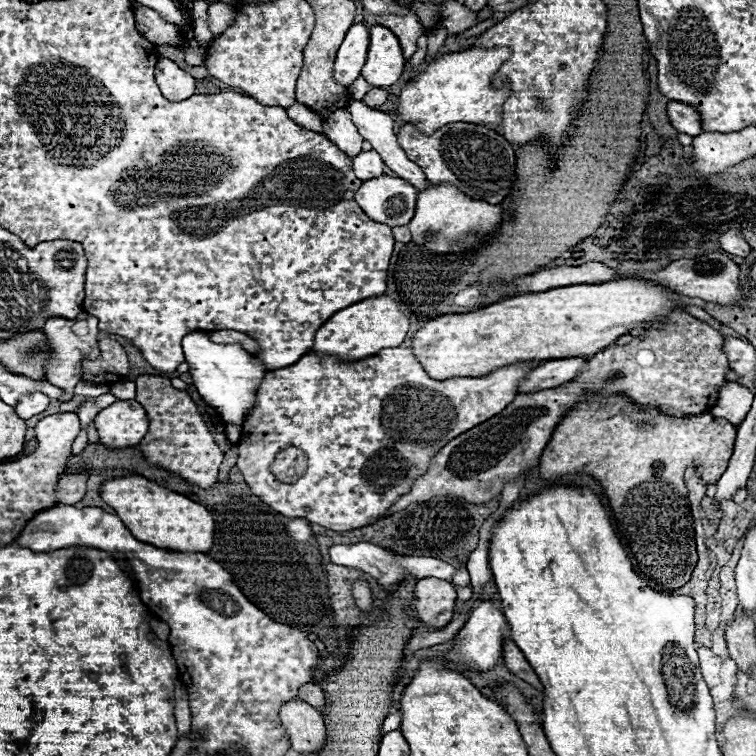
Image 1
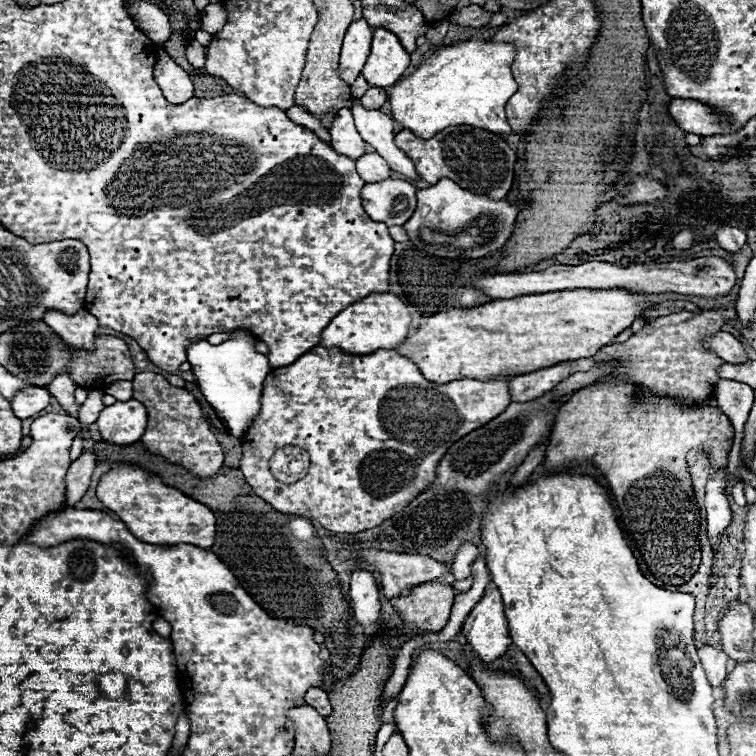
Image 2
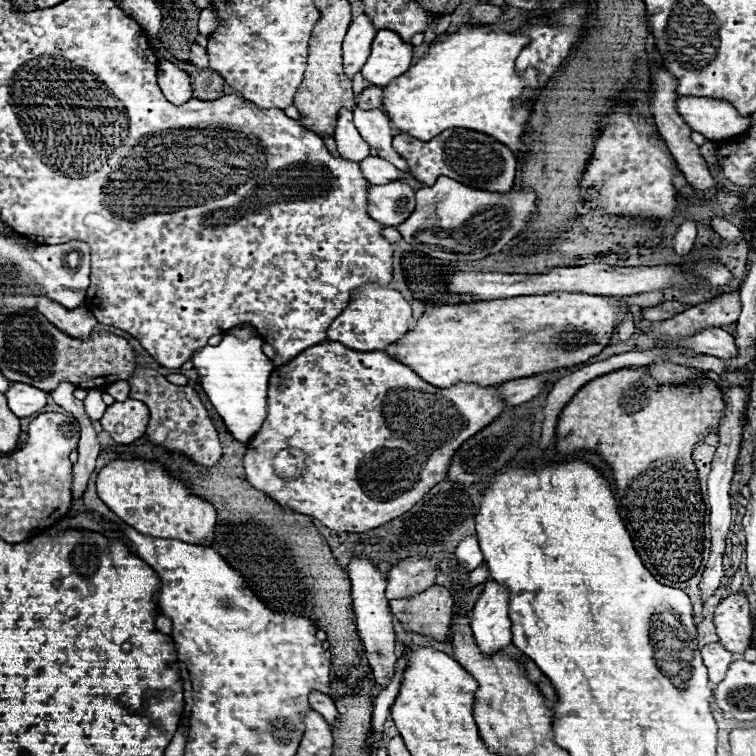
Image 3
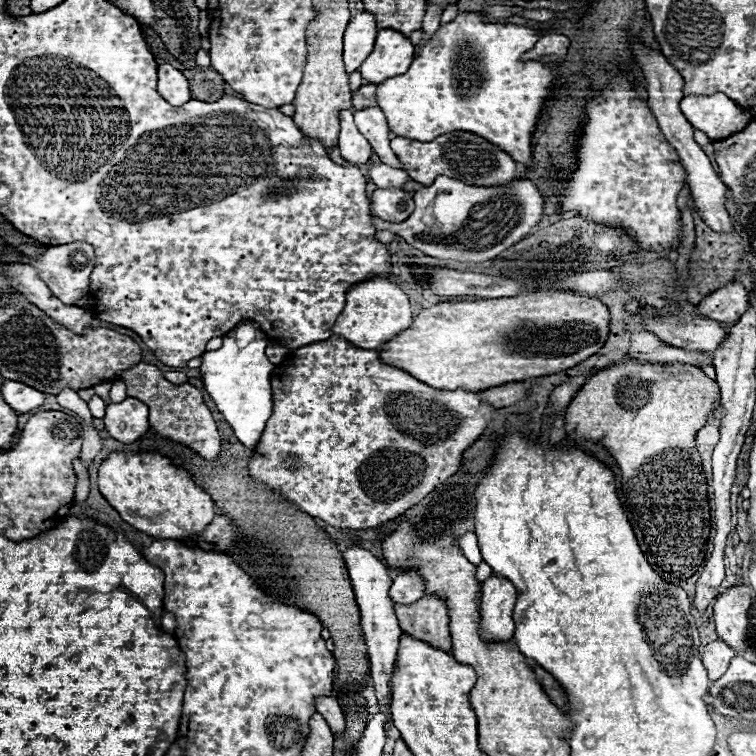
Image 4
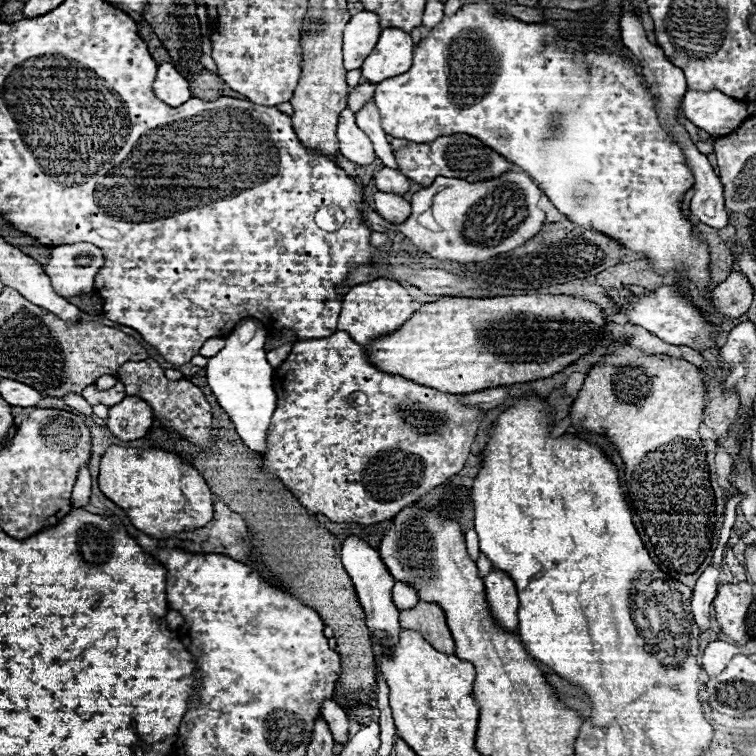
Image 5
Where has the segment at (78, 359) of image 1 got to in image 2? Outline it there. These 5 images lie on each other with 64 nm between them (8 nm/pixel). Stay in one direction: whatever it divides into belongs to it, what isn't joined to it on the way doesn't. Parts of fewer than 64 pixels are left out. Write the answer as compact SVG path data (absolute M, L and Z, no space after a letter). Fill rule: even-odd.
M48 310L44 314L44 322L52 328L54 334L70 348L70 350L94 350L94 338L98 330L98 320L90 316L90 312L80 310L72 316ZM68 372L58 374L52 382L50 382L50 394L58 400L58 404L72 416L78 416L78 404L74 404L74 390L78 388L74 384L74 380L70 378Z

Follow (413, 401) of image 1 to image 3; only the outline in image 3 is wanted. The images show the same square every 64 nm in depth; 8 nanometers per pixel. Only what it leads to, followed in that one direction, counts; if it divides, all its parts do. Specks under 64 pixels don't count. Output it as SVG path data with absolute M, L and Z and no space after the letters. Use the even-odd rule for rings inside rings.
M322 342L318 346L310 346L304 352L300 352L294 360L290 360L288 364L274 368L274 372L268 380L268 414L266 414L258 434L254 434L254 438L248 442L248 450L244 454L246 480L254 488L258 488L262 494L270 496L276 504L288 506L290 510L294 510L298 514L318 518L330 530L336 530L336 532L368 532L368 530L378 528L380 524L384 524L388 520L394 520L394 518L402 516L404 512L408 512L426 492L430 492L430 488L434 488L438 482L444 480L446 468L450 464L450 458L452 458L454 450L464 440L468 440L470 436L480 432L484 426L488 426L492 420L496 420L504 412L506 402L498 394L498 388L500 388L500 384L498 386L478 386L478 384L468 384L468 382L458 382L450 388L434 388L434 386L422 382L422 378L410 366L394 360L386 352L354 352L354 350L350 350L342 344L334 344L334 342L332 344ZM284 448L298 448L298 450L308 454L306 472L292 482L280 480L274 474L274 468L272 468L272 458Z

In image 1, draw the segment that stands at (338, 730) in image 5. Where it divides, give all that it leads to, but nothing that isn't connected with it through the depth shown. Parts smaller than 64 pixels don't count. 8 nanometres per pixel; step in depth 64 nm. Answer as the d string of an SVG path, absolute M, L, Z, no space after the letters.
M308 682L308 684L302 684L300 686L300 698L308 704L312 704L314 708L322 708L324 706L324 692L318 684L314 682Z

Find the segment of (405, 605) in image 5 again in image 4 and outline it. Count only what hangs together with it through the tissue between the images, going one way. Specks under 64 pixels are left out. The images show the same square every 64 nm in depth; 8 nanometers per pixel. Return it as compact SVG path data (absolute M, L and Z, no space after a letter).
M408 568L396 572L388 594L396 604L412 604L424 596L424 588L426 588L426 580L420 576L418 568Z

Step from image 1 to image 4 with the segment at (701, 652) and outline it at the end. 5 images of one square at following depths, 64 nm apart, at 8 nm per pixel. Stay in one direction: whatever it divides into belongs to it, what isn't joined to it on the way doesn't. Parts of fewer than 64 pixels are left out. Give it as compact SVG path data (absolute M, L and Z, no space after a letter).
M722 640L710 642L702 652L702 662L704 662L706 670L708 670L708 678L712 682L718 680L726 672L728 664L730 664L730 660L734 656L736 656L736 652L732 648L728 648Z

